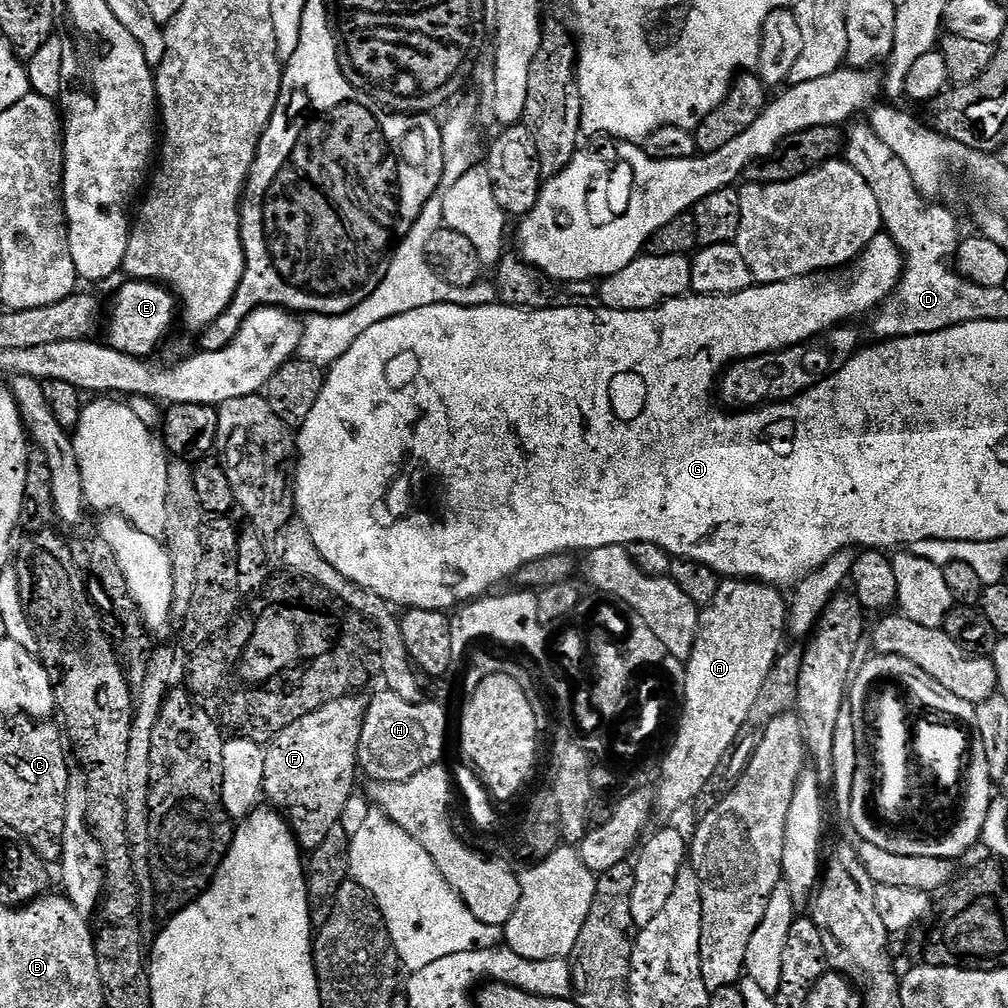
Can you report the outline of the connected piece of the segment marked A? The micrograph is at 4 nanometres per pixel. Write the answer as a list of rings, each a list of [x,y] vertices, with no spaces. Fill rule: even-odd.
[[[728,578],[721,583],[718,594],[714,594],[711,602],[701,611],[700,629],[694,642],[694,650],[686,662],[685,668],[688,669],[684,672],[684,709],[680,712],[680,725],[676,728],[676,737],[672,740],[672,749],[669,750],[668,757],[664,760],[664,769],[660,772],[660,789],[655,789],[654,792],[654,804],[659,811],[661,808],[664,812],[676,812],[683,804],[691,805],[695,801],[696,795],[702,790],[702,786],[706,786],[706,782],[710,782],[710,774],[714,774],[714,770],[718,770],[721,760],[732,751],[736,740],[740,737],[740,731],[748,722],[748,715],[750,714],[751,708],[754,707],[755,700],[758,699],[758,693],[762,691],[762,686],[774,666],[776,657],[782,651],[782,645],[780,643],[786,640],[788,604],[786,603],[786,596],[783,596],[780,592],[783,591],[779,587],[765,582],[757,582],[743,578]]]

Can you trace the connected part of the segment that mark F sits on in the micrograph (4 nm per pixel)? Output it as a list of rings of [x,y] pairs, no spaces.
[[[341,694],[318,710],[298,718],[264,748],[263,795],[285,817],[297,844],[305,853],[322,846],[326,834],[343,820],[358,776],[358,742],[364,725],[365,697]]]

